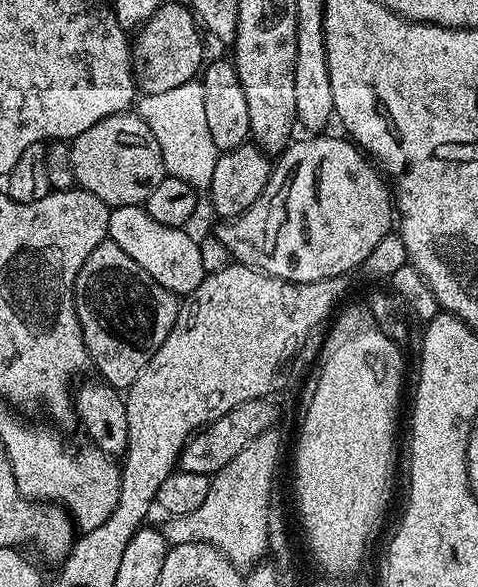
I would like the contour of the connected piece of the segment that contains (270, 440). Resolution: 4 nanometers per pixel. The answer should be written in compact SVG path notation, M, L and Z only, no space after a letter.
M272 429L253 437L229 465L213 476L209 497L205 497L201 506L193 509L193 513L168 518L168 523L162 524L161 530L168 544L208 543L236 565L254 565L268 554L267 530L273 510L271 490L275 487L275 470L283 451L283 439L277 432Z

